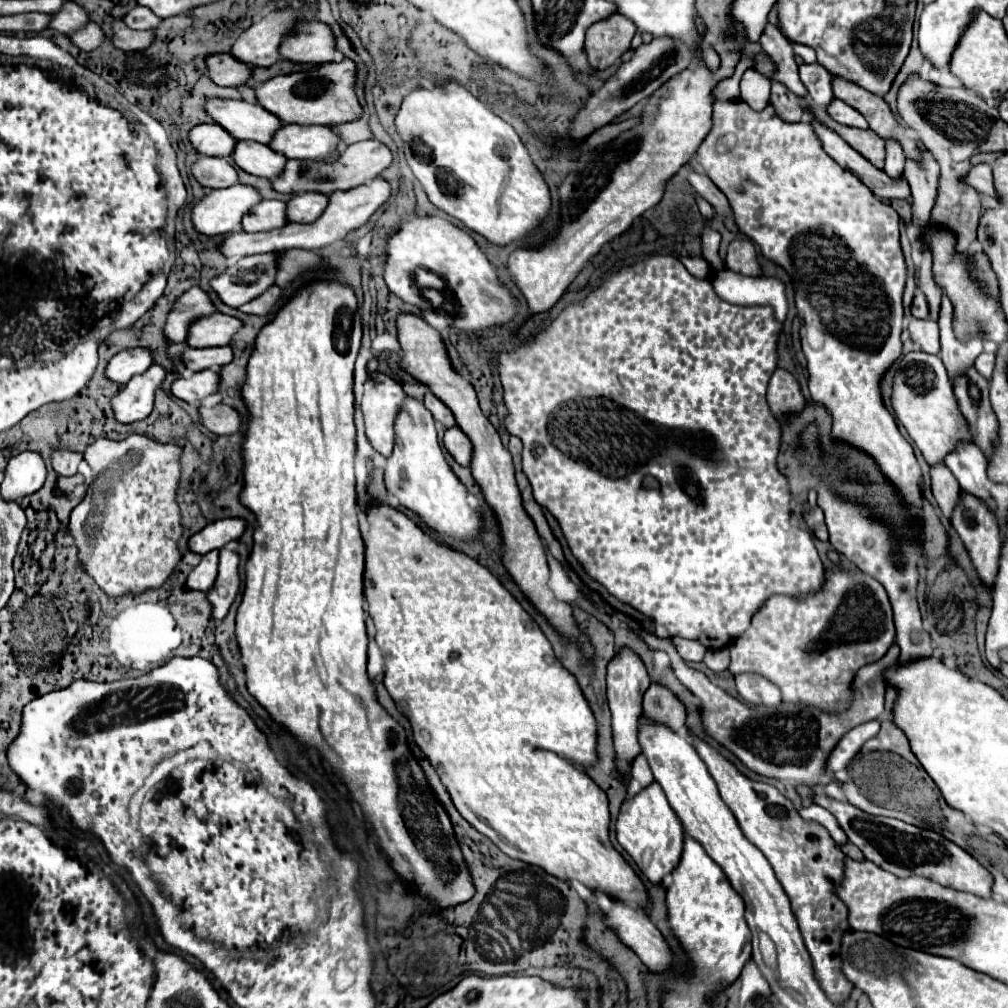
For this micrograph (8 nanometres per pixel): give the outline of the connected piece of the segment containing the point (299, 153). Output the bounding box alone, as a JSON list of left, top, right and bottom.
[269,125,341,161]

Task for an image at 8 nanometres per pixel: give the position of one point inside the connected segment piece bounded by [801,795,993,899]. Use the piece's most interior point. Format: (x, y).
(905, 850)

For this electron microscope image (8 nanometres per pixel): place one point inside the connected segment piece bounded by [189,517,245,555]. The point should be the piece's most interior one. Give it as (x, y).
(215, 535)

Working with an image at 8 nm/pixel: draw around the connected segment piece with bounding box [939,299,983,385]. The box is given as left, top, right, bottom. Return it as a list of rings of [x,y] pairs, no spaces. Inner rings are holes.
[[[947,299],[941,301],[941,313],[939,313],[939,329],[941,329],[941,361],[947,369],[951,385],[955,379],[967,373],[969,367],[973,367],[977,355],[983,351],[981,339],[971,339],[971,343],[959,343],[955,335],[951,335],[951,303]]]

